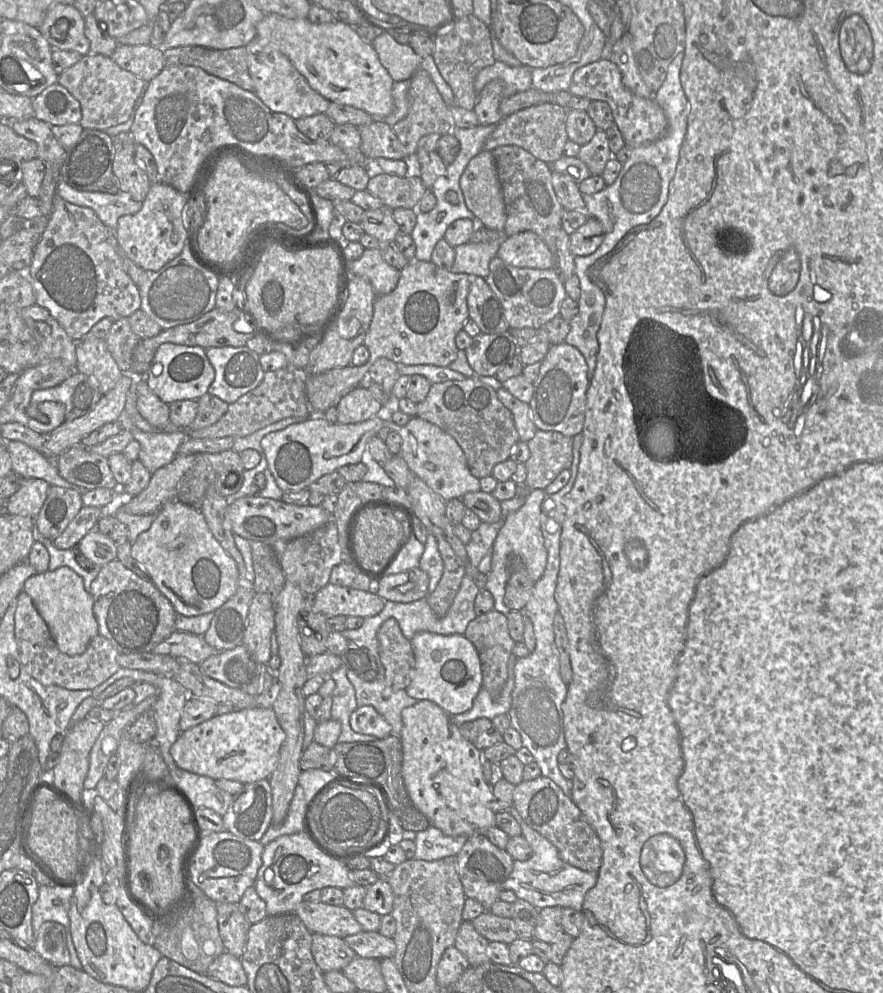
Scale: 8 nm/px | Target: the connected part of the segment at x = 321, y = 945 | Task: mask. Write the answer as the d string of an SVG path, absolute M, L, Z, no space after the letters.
M312 933L311 952L323 972L342 971L357 956L343 938L318 933Z

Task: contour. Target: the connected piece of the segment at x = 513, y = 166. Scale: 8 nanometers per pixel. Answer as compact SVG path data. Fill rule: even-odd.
M515 145L499 146L491 152L495 158L507 215L505 236L532 231L545 242L556 258L556 241L558 232L562 228L564 208L553 188L551 166Z

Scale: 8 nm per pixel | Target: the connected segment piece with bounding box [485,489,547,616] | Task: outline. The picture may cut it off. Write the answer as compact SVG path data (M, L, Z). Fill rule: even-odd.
M532 489L523 506L505 517L504 525L499 530L493 544L491 571L487 575L485 589L493 596L494 609L505 616L511 611L503 601L506 583L509 578L510 558L519 558L534 582L538 581L545 571L547 550L541 532L541 503L545 498L545 493L545 489Z

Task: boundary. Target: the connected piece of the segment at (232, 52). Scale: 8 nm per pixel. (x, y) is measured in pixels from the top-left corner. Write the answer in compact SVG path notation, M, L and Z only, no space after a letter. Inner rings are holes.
M179 46L164 50L165 66L195 66L218 78L254 92L248 69L246 47L211 49L202 46Z

